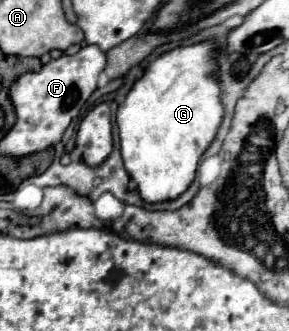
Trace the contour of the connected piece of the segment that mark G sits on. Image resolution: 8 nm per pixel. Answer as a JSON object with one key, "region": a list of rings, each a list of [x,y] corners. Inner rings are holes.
{"region":[[[209,42],[175,48],[155,62],[151,62],[141,80],[129,90],[125,102],[117,110],[117,126],[121,138],[121,156],[125,162],[125,170],[131,180],[137,184],[139,196],[143,202],[167,202],[179,198],[193,182],[199,158],[205,154],[209,144],[213,142],[217,128],[223,120],[223,106],[219,100],[219,84],[213,78],[215,72],[215,46]]]}

